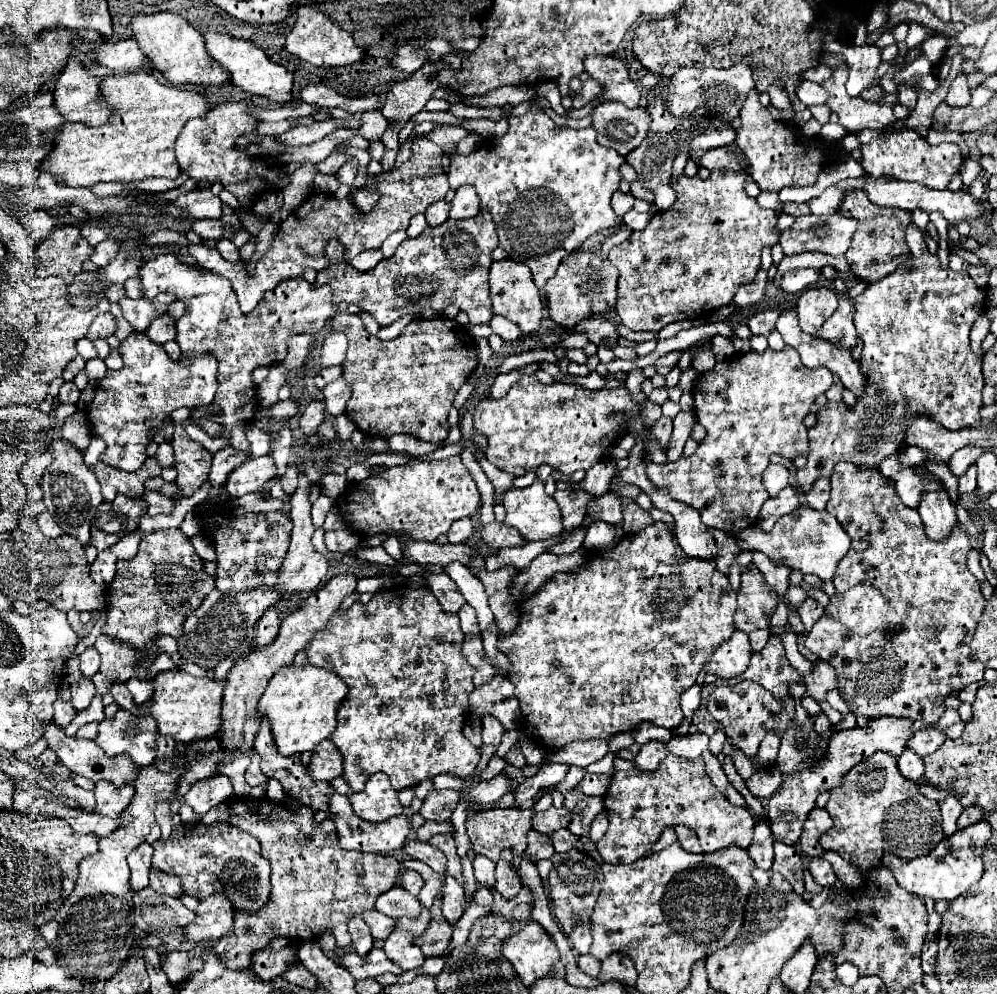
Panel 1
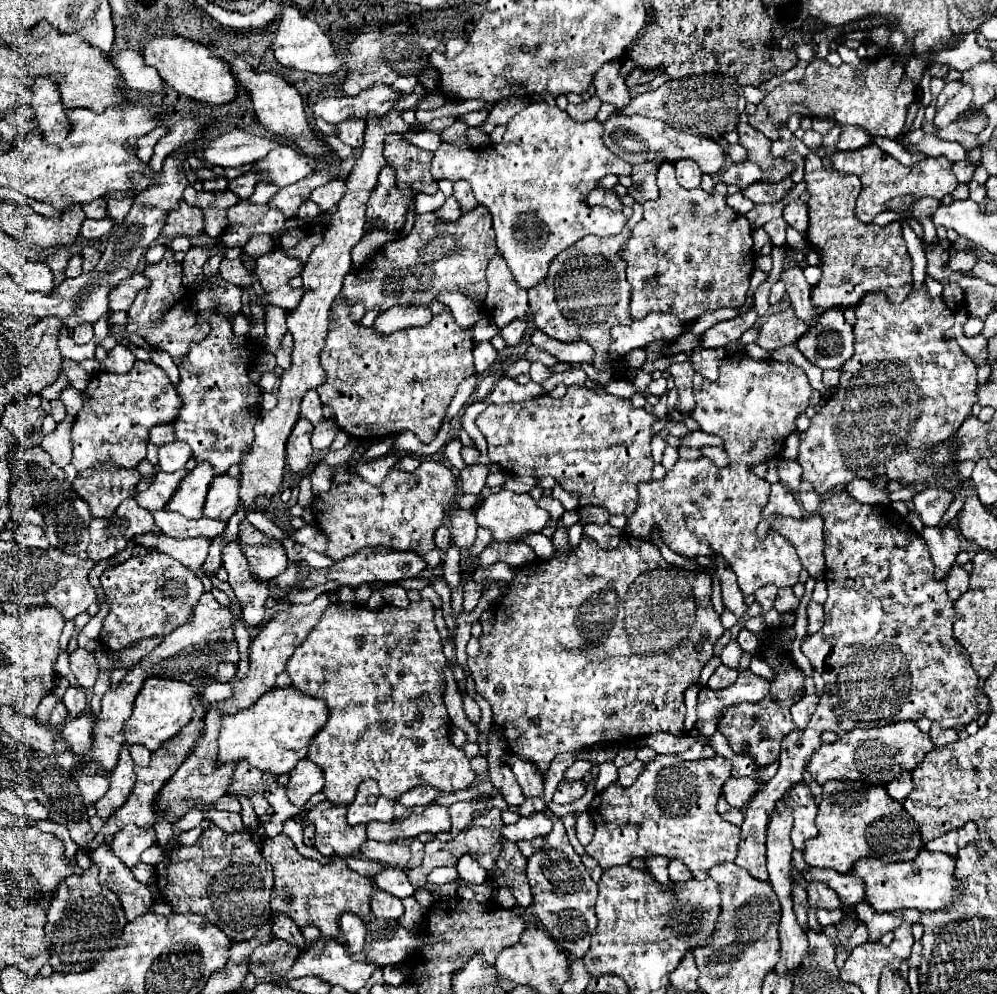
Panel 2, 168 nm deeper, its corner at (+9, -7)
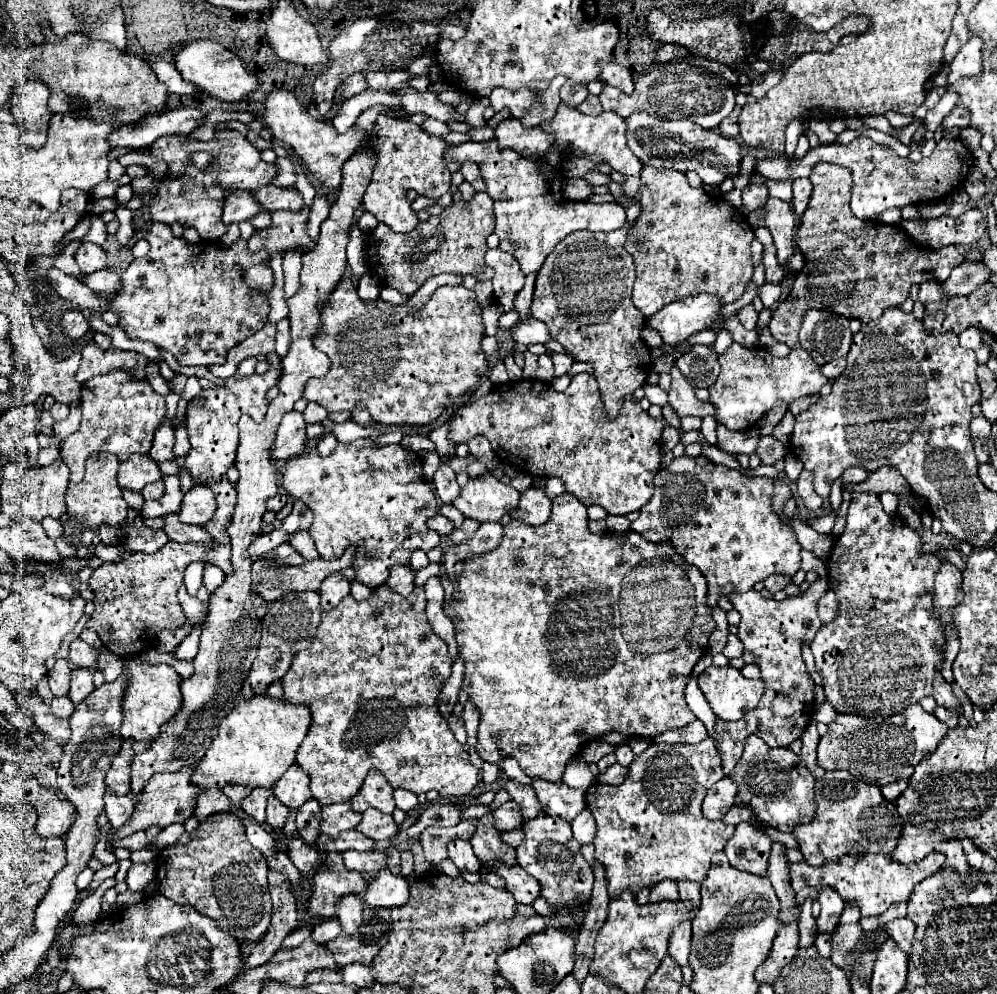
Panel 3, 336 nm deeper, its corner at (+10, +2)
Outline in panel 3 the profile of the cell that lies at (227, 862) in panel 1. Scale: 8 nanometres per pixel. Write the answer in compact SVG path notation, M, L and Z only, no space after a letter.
M231 812L209 816L207 820L201 822L201 828L197 828L191 834L189 844L185 846L175 844L175 846L163 848L155 858L155 866L157 866L159 892L163 896L167 896L169 900L177 904L189 904L199 914L213 918L223 932L231 934L239 942L257 942L267 932L269 920L271 920L271 898L269 898L269 888L267 888L269 866L267 866L265 856L257 848L253 848L251 842L247 840L245 826L239 816Z

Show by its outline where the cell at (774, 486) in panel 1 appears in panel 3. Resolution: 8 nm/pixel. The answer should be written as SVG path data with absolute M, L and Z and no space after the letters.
M761 436L757 446L757 456L761 458L761 464L775 464L777 460L785 458L785 444L771 436Z

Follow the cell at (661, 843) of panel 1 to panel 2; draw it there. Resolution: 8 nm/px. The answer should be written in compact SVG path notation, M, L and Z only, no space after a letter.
M656 855L656 857L648 857L646 859L646 867L652 871L652 875L656 877L656 881L660 883L668 883L668 863L670 859L668 857L662 857L662 855Z

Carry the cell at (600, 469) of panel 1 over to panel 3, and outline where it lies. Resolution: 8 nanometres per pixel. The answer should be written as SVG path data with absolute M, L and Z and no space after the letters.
M547 478L547 482L545 482L545 494L547 494L549 498L555 498L555 496L559 496L561 492L565 492L565 486L561 484L561 480L557 480L557 478Z

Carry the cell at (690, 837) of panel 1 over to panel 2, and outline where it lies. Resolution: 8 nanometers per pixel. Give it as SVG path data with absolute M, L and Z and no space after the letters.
M672 859L670 861L670 867L668 867L668 871L670 871L670 879L676 883L676 881L686 881L686 879L692 879L692 873L690 873L690 869L684 865L684 861L680 861L680 859Z

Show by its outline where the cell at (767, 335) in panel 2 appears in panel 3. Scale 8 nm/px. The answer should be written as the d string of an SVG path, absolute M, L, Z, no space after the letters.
M817 164L811 172L811 182L813 194L795 234L805 266L795 274L791 294L773 310L769 322L773 338L785 342L791 350L801 346L797 334L801 316L807 310L825 308L867 324L881 318L887 308L903 304L913 284L921 286L925 280L945 282L951 270L963 262L955 246L929 250L909 238L901 226L855 218L849 208L849 170L835 164Z

